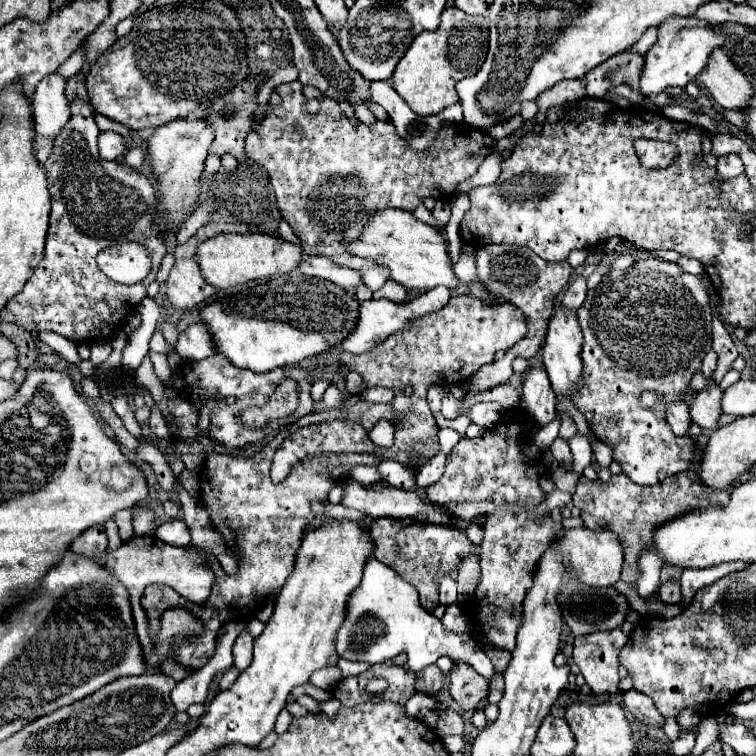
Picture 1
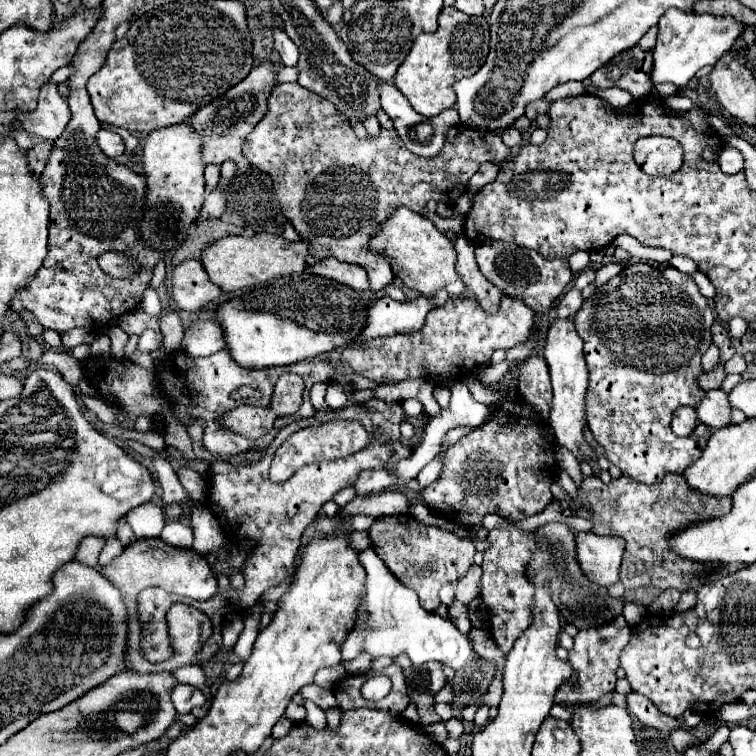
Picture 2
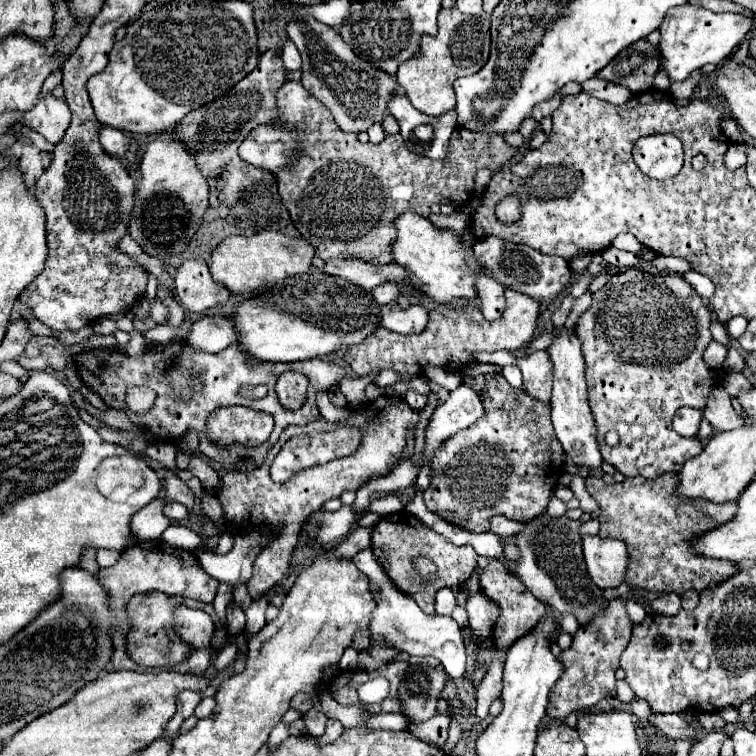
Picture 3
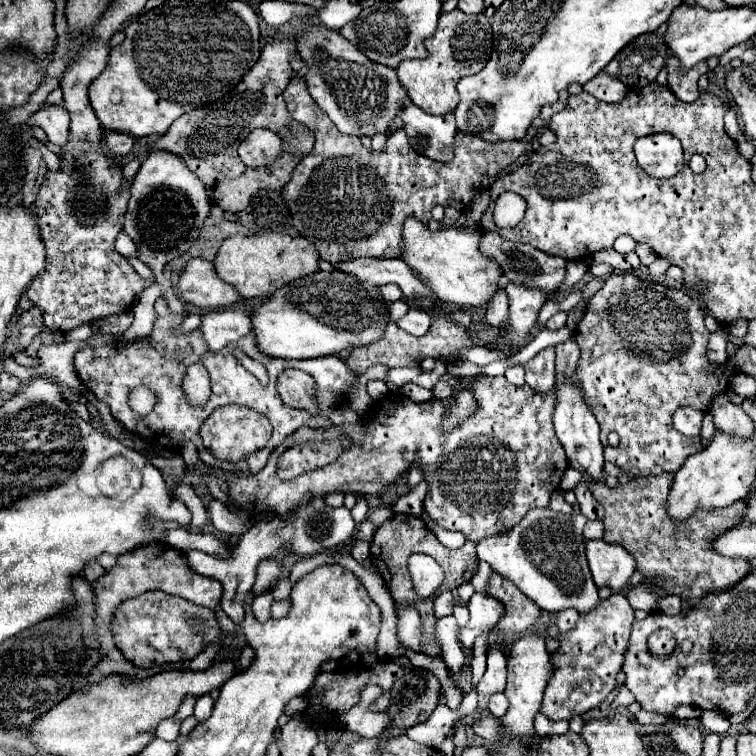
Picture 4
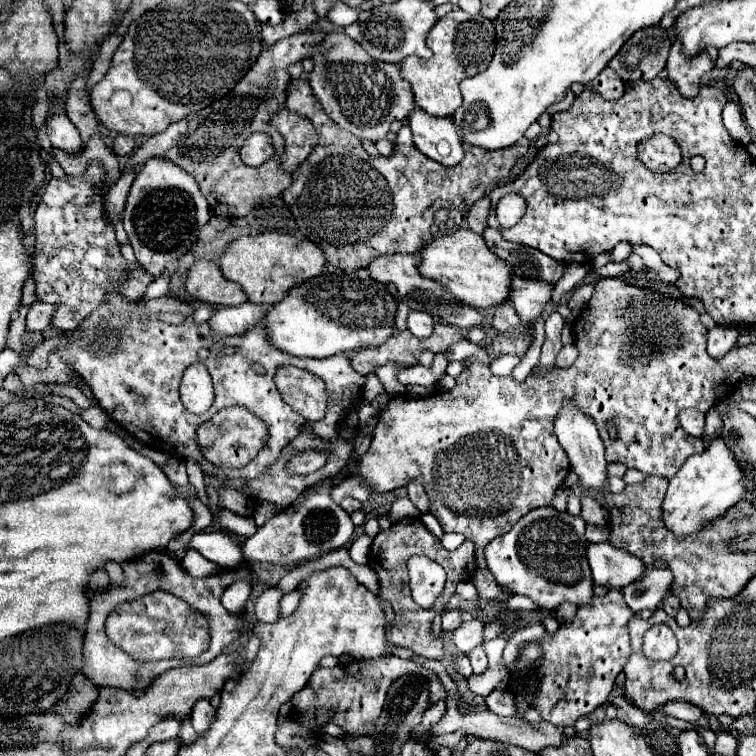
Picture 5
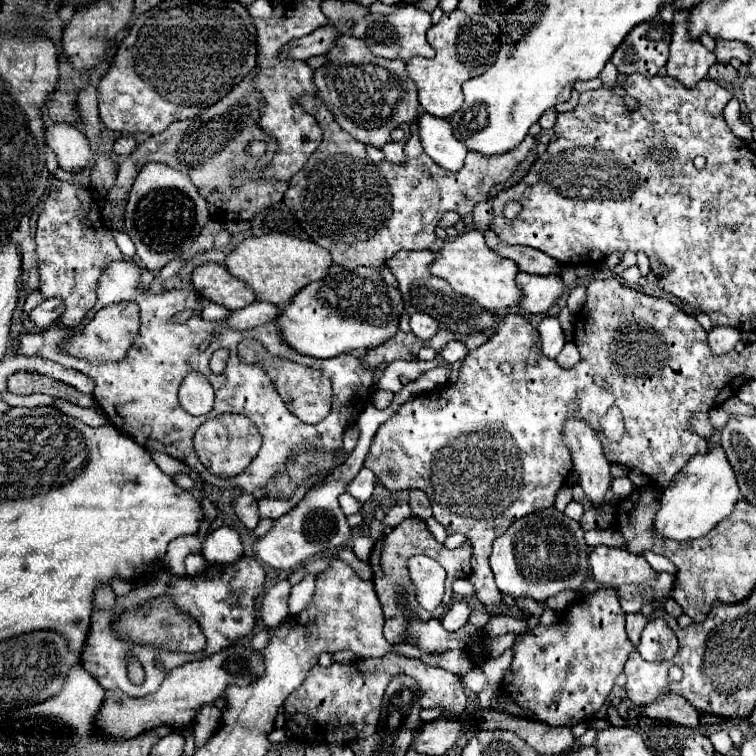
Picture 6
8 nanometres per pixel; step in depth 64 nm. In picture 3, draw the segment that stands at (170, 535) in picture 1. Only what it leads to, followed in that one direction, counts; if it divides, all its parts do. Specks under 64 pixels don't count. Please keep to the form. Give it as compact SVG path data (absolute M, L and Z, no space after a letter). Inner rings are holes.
M174 524L170 528L164 530L162 534L162 540L174 548L180 548L180 550L188 550L188 552L194 552L196 548L206 548L210 550L210 544L196 532L192 532L190 528L182 526L182 524Z

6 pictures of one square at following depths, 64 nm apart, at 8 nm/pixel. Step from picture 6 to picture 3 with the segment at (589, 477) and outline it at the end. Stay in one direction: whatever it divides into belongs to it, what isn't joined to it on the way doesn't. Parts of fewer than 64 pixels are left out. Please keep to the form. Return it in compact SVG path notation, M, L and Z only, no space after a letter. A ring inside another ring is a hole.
M560 328L560 336L548 348L554 362L554 390L552 390L552 424L556 438L562 442L564 452L574 462L574 466L586 466L598 470L602 464L602 454L596 440L596 424L586 398L586 380L584 380L584 358L580 350L580 340L574 330Z

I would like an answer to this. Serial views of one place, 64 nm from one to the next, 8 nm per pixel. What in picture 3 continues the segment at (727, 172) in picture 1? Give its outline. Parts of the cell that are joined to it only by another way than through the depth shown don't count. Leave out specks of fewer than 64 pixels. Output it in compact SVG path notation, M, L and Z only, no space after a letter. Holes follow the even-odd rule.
M732 144L724 156L724 164L728 168L740 168L746 164L746 158L748 158L748 148L744 144Z

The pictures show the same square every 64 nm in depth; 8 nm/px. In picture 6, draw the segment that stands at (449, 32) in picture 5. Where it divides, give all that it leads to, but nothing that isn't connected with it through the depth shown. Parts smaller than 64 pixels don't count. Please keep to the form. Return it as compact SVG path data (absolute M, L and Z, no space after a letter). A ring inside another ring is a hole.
M454 10L444 14L440 22L428 30L428 42L436 50L436 56L432 60L414 56L406 62L406 68L418 86L422 108L432 116L450 118L462 106L462 84L484 74L496 62L496 54L500 50L500 26L490 16L468 16L460 10Z

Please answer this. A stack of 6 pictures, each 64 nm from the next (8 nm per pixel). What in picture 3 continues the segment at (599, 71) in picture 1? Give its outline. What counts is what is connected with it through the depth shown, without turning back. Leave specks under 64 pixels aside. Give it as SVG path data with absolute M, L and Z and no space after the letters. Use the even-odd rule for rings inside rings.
M646 38L624 48L604 70L598 72L600 78L622 84L634 94L652 88L654 76L660 70L660 48L650 44Z

